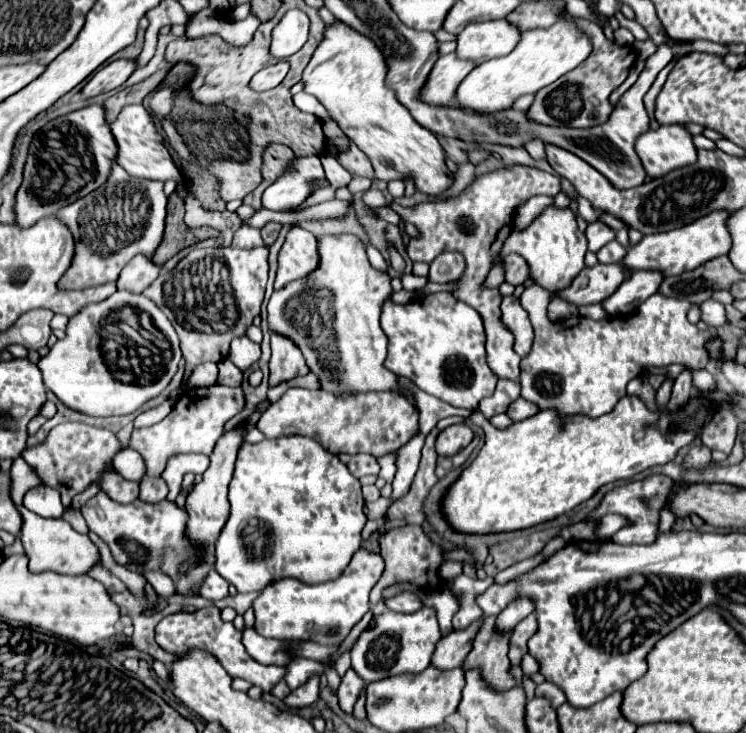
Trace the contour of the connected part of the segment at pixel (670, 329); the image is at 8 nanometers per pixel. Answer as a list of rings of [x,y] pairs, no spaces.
[[[538,284],[526,286],[526,290],[520,296],[520,302],[524,310],[530,314],[530,322],[534,326],[534,348],[520,362],[522,398],[536,404],[540,410],[554,408],[562,418],[576,414],[598,418],[610,412],[616,406],[616,402],[626,396],[626,384],[648,368],[662,368],[668,364],[686,364],[690,368],[704,368],[708,364],[704,342],[708,340],[710,332],[700,332],[694,324],[686,320],[686,314],[690,310],[690,302],[686,300],[652,294],[630,316],[604,320],[588,320],[584,316],[576,316],[562,322],[550,322],[546,318],[546,306],[550,300],[552,294],[546,288],[540,288]]]

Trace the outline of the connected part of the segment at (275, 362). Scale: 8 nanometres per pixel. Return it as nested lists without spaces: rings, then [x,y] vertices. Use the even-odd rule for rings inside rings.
[[[272,332],[270,348],[272,348],[272,356],[268,362],[270,386],[276,386],[294,376],[308,374],[308,366],[304,364],[300,348],[296,348],[296,344],[288,340],[288,336],[276,336],[276,332]]]

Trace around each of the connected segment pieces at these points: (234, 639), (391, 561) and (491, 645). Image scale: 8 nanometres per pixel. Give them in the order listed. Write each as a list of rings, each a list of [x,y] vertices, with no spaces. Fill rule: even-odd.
[[[208,606],[196,612],[176,612],[160,620],[156,626],[156,642],[172,654],[184,654],[192,648],[200,648],[216,656],[216,660],[222,664],[222,668],[230,676],[238,676],[248,680],[254,686],[260,686],[264,692],[270,692],[286,674],[286,666],[264,666],[260,662],[254,662],[252,656],[242,646],[242,630],[238,630],[232,622],[224,622],[220,618],[220,610],[216,606]]]
[[[406,524],[406,526],[390,528],[378,538],[378,546],[380,546],[380,556],[386,562],[386,568],[384,568],[378,584],[370,592],[370,602],[372,604],[380,602],[382,590],[390,584],[396,584],[396,582],[414,582],[420,588],[438,588],[438,586],[442,586],[442,580],[438,576],[438,566],[442,564],[442,548],[436,546],[424,534],[422,526]]]
[[[488,616],[484,620],[484,626],[478,630],[474,638],[472,652],[468,654],[468,660],[464,660],[464,672],[476,668],[480,670],[480,676],[484,676],[484,682],[494,692],[504,692],[510,686],[514,686],[514,678],[508,674],[508,634],[500,636],[494,630],[496,616]]]

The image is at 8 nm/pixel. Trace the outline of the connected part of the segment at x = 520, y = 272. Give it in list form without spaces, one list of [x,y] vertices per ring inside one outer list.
[[[506,256],[506,280],[514,286],[528,280],[528,262],[522,256]]]

